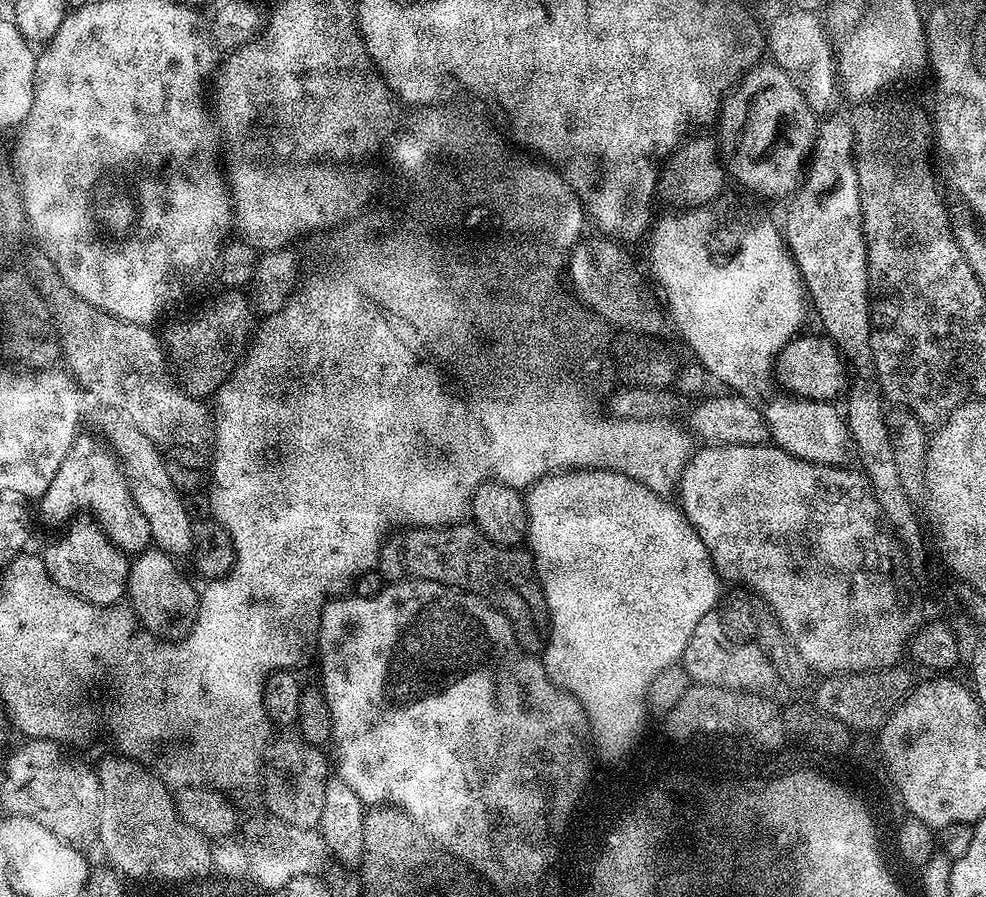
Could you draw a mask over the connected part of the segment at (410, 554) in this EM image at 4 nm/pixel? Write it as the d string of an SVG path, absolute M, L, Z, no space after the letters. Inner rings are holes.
M471 522L447 524L445 528L402 528L393 532L391 536L384 539L378 571L388 582L407 579L425 580L445 584L448 588L458 588L461 592L468 592L492 608L497 608L505 616L518 642L527 652L540 654L548 645L550 627L548 607L540 580L536 577L536 563L532 560L531 551L520 546L514 548L498 546L490 542L490 538L481 534L476 525Z

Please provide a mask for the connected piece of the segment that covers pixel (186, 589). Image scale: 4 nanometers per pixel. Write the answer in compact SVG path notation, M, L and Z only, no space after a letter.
M150 546L128 566L127 603L146 630L160 640L176 641L176 634L188 636L198 618L200 592L184 577L177 561L161 548Z

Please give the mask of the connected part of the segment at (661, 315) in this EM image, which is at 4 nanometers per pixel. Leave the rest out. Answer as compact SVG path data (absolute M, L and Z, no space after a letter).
M611 238L596 239L600 240L584 240L573 252L571 249L567 253L566 284L572 295L609 325L617 324L624 332L659 337L664 324L666 328L666 312L650 291L645 277L641 273L640 277L628 265L628 256L617 241Z

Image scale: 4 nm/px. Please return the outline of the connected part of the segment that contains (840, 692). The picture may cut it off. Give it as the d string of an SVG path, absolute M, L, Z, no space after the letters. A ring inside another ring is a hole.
M881 670L829 675L815 685L815 707L830 718L838 718L838 722L857 733L879 729L886 719L886 713L895 708L909 691L908 676L900 671Z

